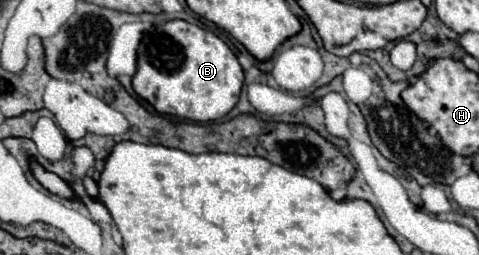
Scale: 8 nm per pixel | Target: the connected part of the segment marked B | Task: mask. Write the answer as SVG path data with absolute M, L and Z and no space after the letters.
M172 20L150 28L138 46L138 70L132 88L160 114L196 122L212 122L226 116L238 102L244 70L236 54L214 32L184 20Z

